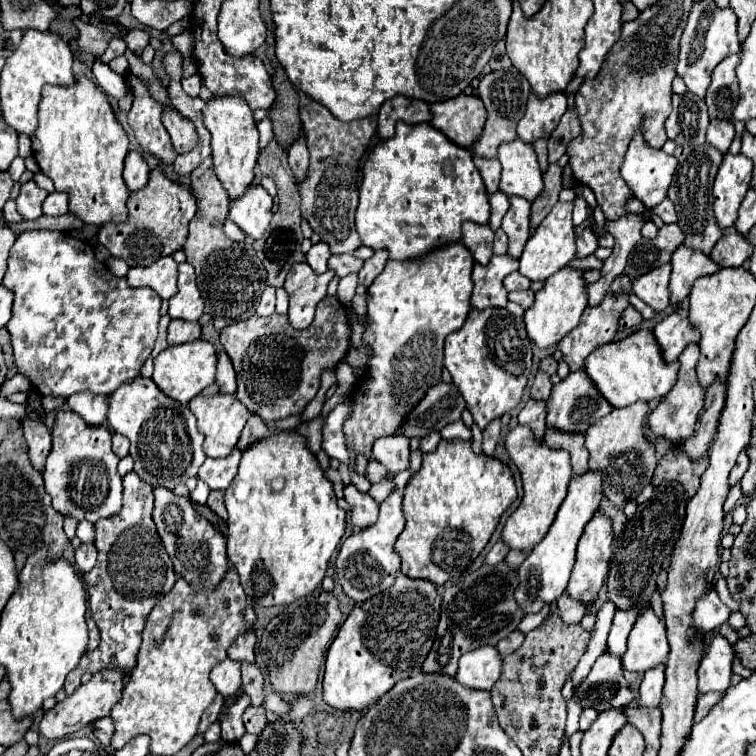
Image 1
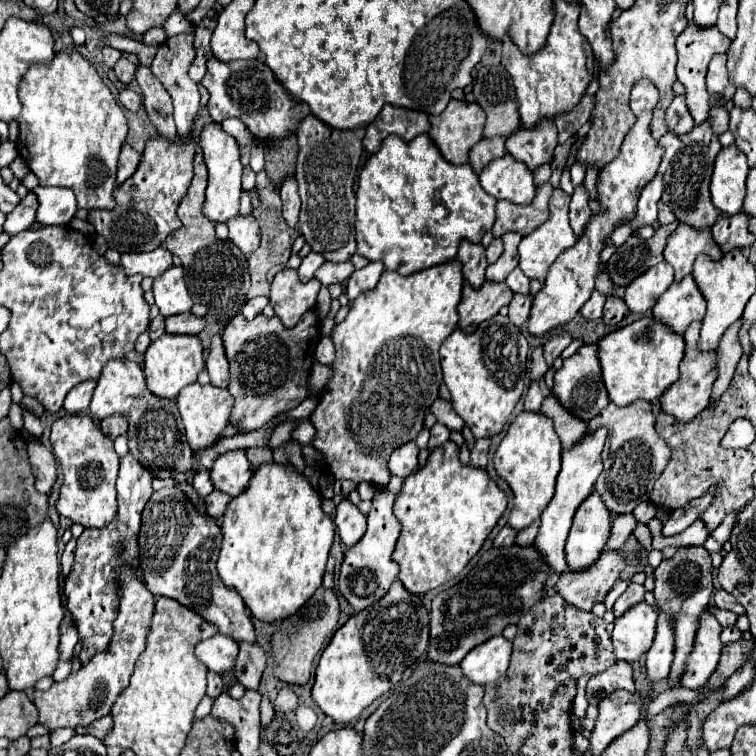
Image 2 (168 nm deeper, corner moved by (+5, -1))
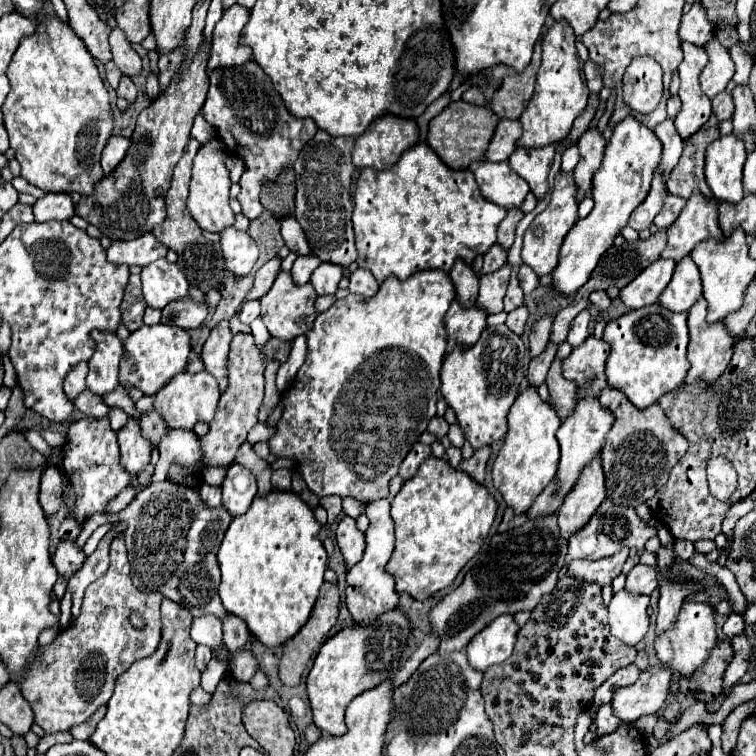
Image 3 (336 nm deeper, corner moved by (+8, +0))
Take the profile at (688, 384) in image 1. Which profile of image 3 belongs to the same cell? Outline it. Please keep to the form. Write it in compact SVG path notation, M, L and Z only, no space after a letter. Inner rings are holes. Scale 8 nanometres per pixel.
M699 298L699 302L695 302L695 306L691 306L689 320L687 320L689 322L689 336L691 336L687 358L691 362L691 368L689 368L685 384L695 382L697 378L703 378L707 384L711 384L727 368L731 354L733 354L733 342L735 340L731 338L731 334L727 334L727 326L723 326L723 322L709 324L705 320L705 314L707 314L707 302L705 302L705 298Z

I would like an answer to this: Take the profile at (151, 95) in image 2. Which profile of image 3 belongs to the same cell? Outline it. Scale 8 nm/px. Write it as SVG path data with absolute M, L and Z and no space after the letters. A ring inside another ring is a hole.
M113 28L109 34L109 46L113 52L113 62L123 74L139 74L141 72L141 58L127 42L125 34L119 28Z

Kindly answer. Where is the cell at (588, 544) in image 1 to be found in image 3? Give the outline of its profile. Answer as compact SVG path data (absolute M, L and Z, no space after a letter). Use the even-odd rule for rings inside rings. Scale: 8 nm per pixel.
M593 458L575 482L575 488L567 498L563 498L561 508L557 510L559 528L565 538L569 538L575 530L579 530L591 514L605 500L605 474L601 466L601 458Z

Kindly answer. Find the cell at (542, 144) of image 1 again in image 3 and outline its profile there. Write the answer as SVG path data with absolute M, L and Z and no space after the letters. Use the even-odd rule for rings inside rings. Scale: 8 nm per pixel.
M507 210L507 216L505 220L499 224L499 230L497 230L497 242L509 250L513 246L513 238L515 238L515 226L517 222L523 218L523 212L521 210Z

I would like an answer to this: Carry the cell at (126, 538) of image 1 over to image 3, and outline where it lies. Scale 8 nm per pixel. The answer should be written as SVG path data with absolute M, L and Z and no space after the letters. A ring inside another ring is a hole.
M129 418L123 430L117 432L117 440L121 448L121 464L129 470L131 484L137 486L137 476L149 464L151 458L151 442L141 436L139 422L135 418Z

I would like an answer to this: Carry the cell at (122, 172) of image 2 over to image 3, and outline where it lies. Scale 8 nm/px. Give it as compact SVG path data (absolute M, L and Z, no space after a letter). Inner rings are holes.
M113 136L109 138L107 146L103 148L103 160L101 160L101 168L105 174L109 174L125 156L127 148L129 148L129 140L123 138L123 136Z

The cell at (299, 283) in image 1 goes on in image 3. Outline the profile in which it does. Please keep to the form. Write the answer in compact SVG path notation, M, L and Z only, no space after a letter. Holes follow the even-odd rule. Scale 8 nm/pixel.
M279 272L271 290L259 300L261 302L261 320L263 324L267 326L269 334L273 338L279 338L279 340L285 340L285 342L291 342L295 340L297 336L301 334L307 334L313 326L313 320L317 318L317 310L315 310L315 290L311 284L305 284L305 286L297 286L293 280L291 280L291 274L289 272Z

